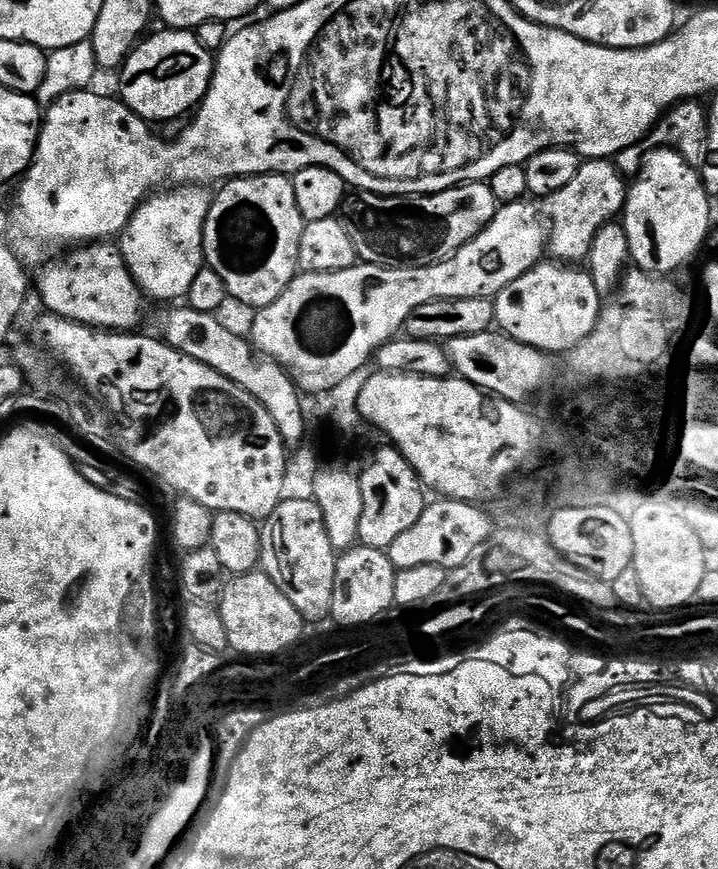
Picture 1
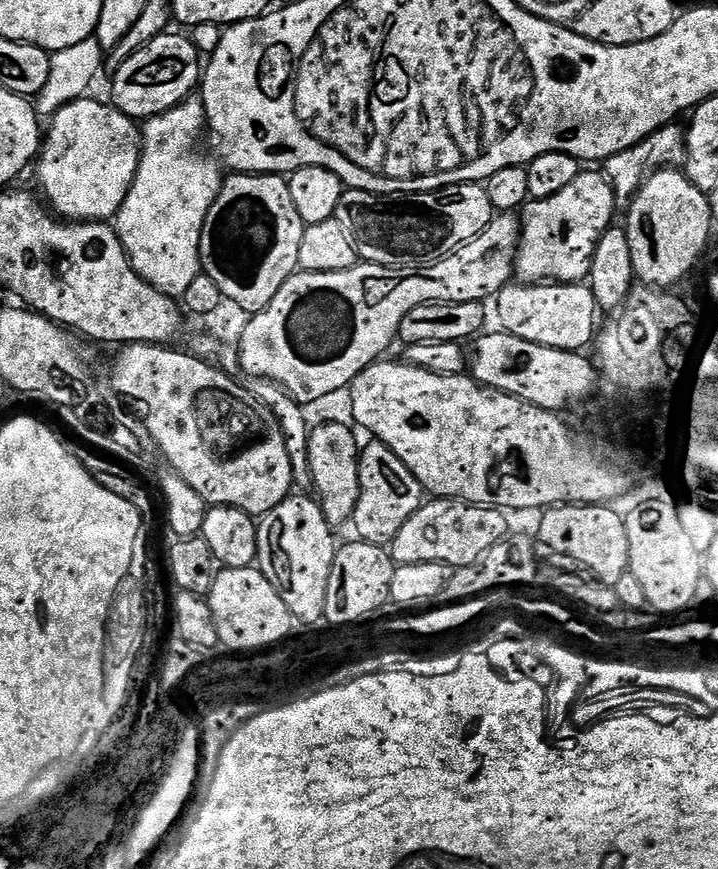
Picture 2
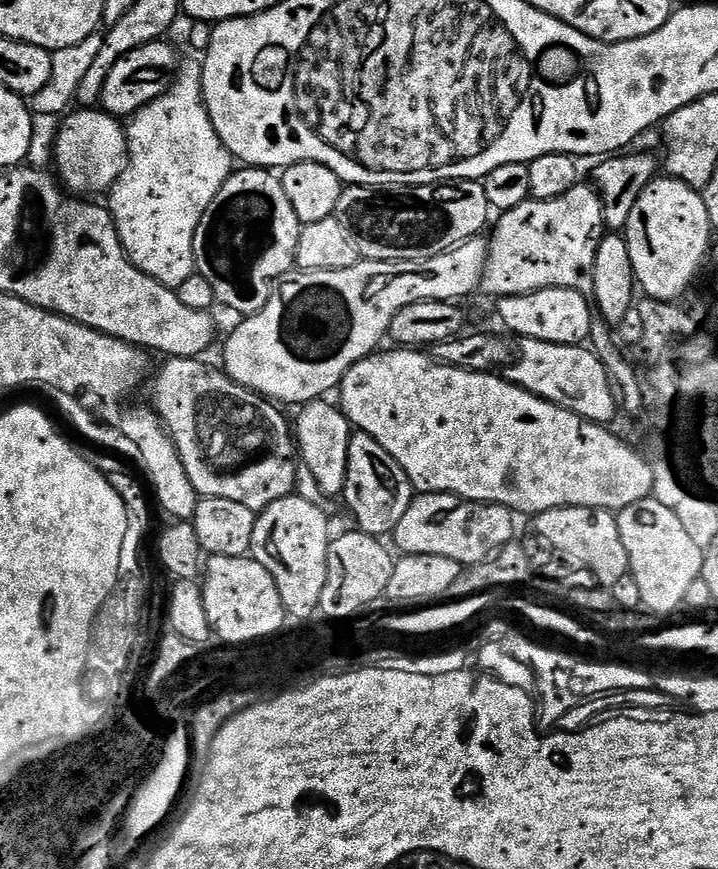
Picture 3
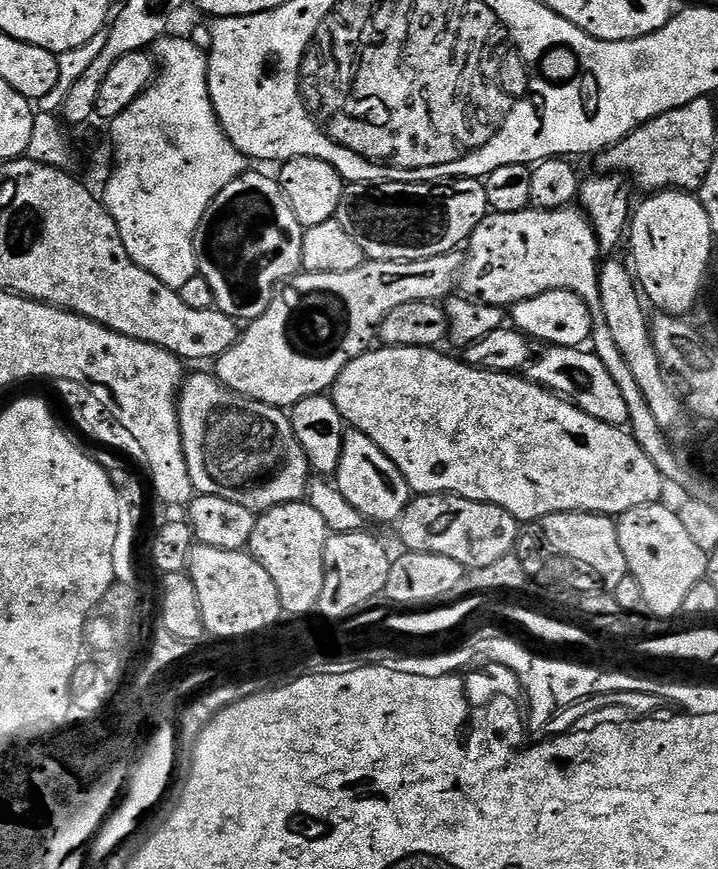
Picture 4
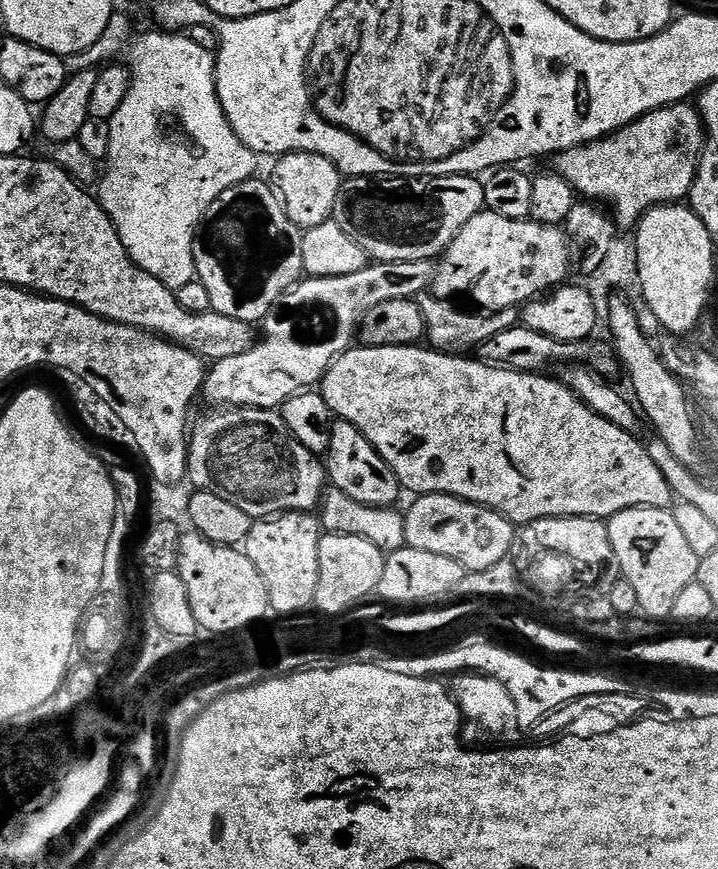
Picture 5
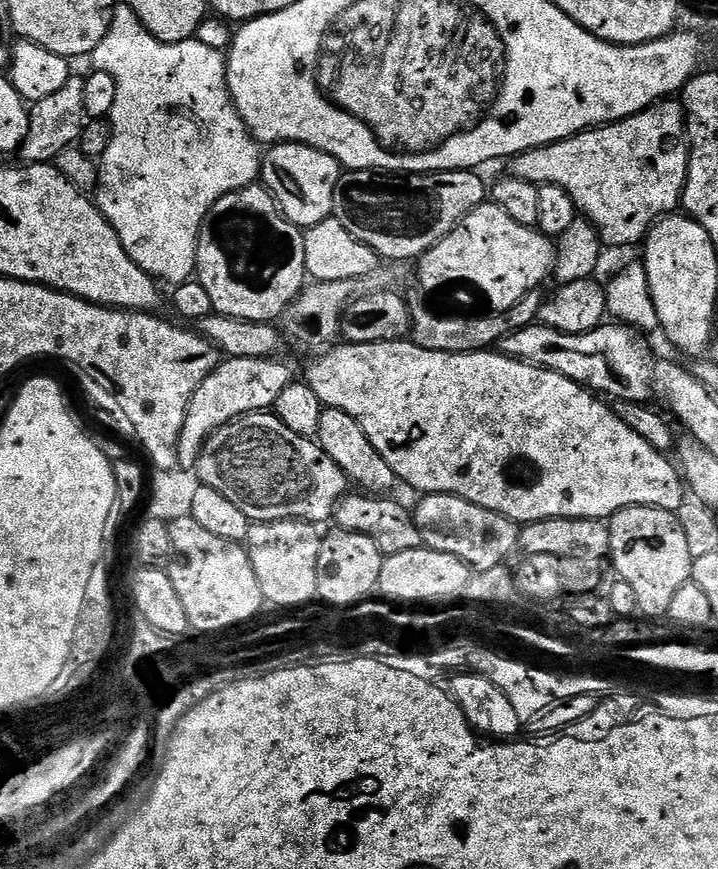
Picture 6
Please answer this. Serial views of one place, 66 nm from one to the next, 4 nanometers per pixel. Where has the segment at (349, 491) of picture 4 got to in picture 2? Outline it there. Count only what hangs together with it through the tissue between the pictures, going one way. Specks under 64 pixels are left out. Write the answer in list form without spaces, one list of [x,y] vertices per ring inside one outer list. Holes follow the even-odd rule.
[[[372,438],[360,450],[360,493],[358,506],[354,510],[351,523],[356,524],[355,535],[361,540],[381,546],[391,545],[393,538],[406,526],[406,522],[420,505],[425,503],[426,493],[418,478],[382,441]]]

